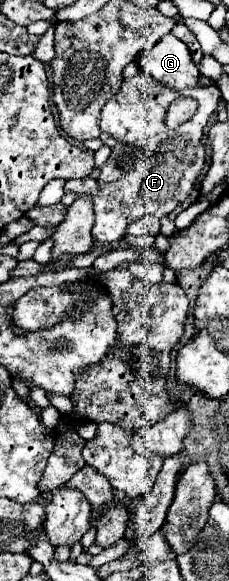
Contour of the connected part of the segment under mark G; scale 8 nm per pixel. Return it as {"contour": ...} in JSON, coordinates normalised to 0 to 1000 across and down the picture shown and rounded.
{"contour":[[[747,55],[712,62],[712,69],[677,76],[677,83],[651,83],[642,90],[607,93],[607,114],[677,141],[782,158],[808,151],[878,148],[878,124],[843,107],[825,83]]]}

